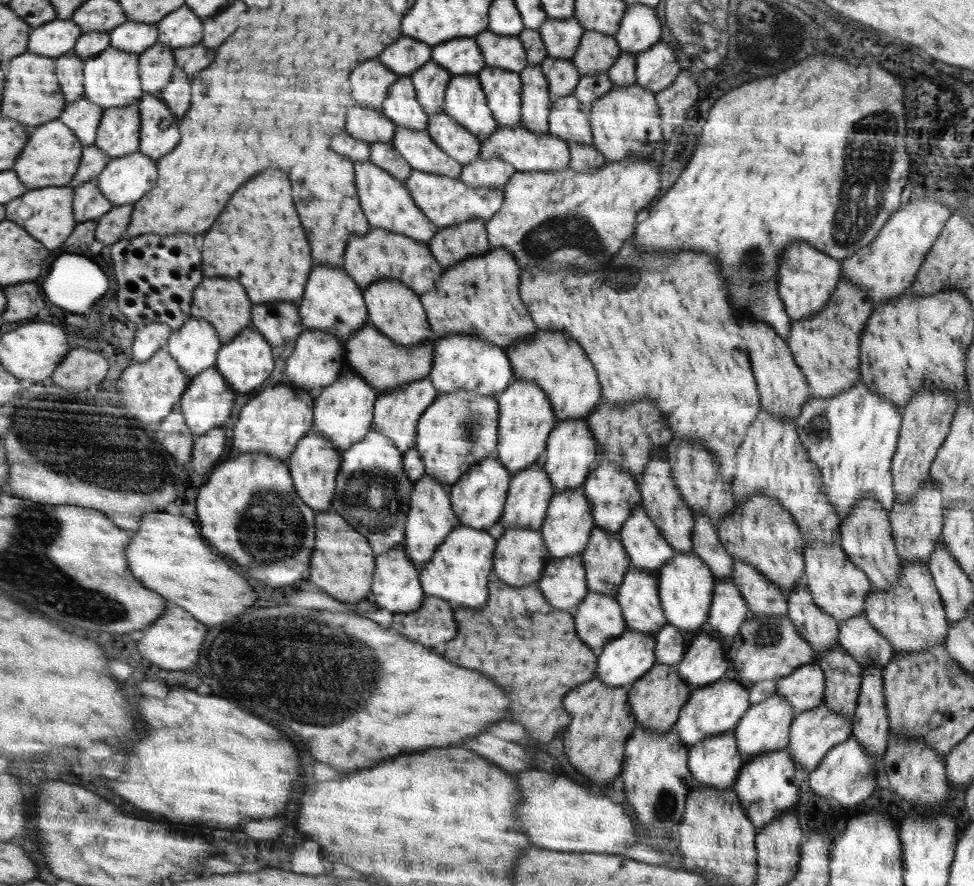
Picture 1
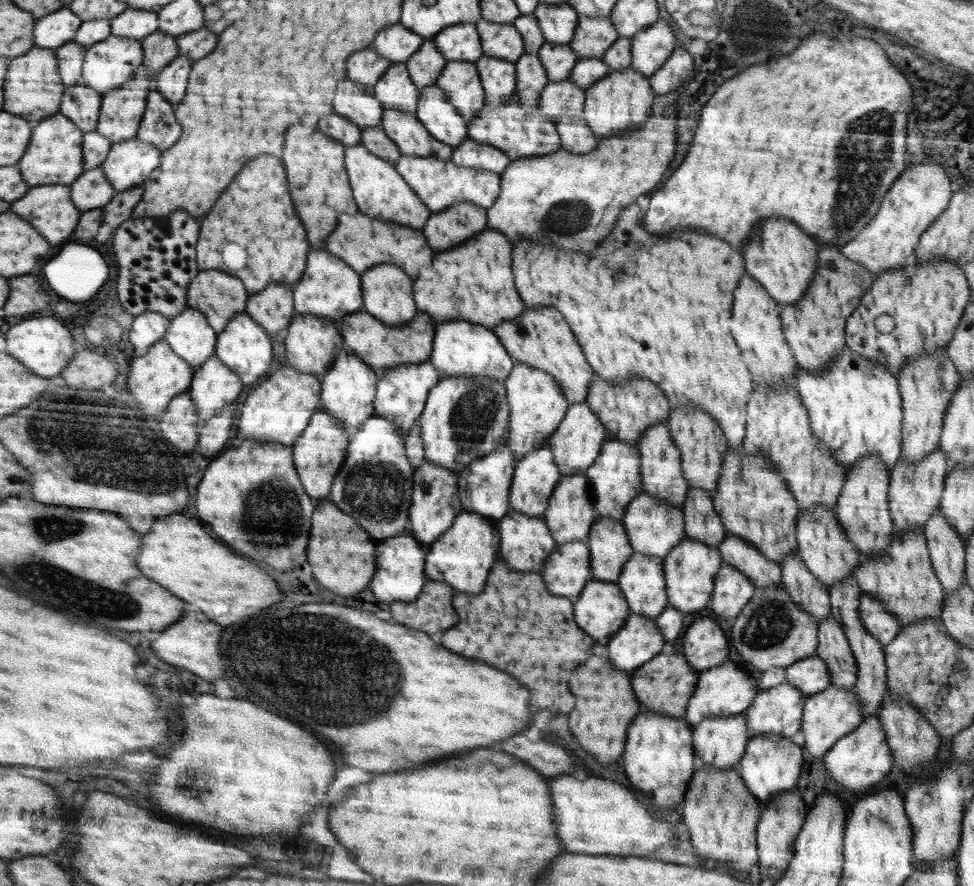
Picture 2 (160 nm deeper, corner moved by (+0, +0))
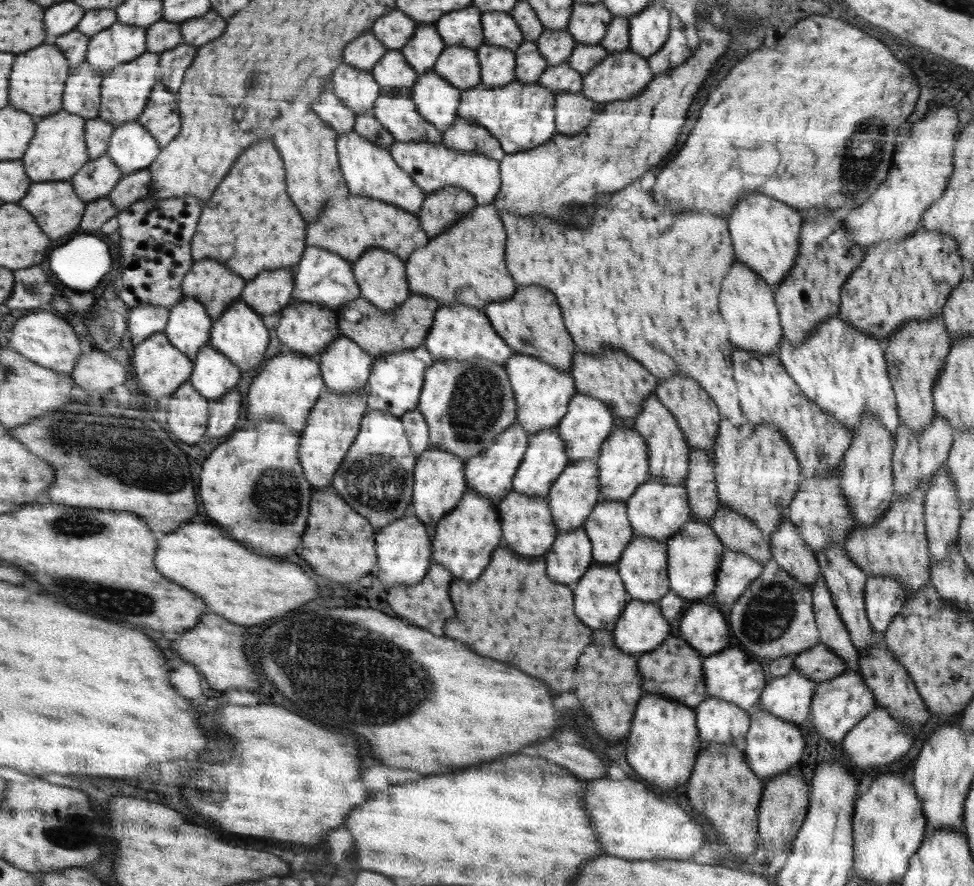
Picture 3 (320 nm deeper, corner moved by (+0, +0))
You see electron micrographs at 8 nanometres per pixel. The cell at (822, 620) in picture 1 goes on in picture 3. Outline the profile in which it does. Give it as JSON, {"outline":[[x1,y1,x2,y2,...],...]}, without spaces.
{"outline":[[784,519,768,540,772,557,779,568,811,590,815,580,821,575,820,564,812,550,804,545,796,525,789,519]]}

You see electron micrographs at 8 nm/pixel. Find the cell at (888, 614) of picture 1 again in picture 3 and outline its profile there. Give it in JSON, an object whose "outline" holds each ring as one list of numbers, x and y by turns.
{"outline":[[916,489,901,499,892,502,891,507,875,523,858,525,849,532,846,554,856,568,867,578,889,578,902,584,909,594,926,588,930,584,930,563,928,540,924,518,925,494]]}

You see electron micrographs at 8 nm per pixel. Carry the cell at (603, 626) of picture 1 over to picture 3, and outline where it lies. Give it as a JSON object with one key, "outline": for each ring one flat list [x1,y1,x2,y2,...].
{"outline":[[598,564,596,568,588,571,577,584,576,616,580,616,580,620,584,620,584,624,588,624,590,628,613,632,616,623,632,599,616,567]]}

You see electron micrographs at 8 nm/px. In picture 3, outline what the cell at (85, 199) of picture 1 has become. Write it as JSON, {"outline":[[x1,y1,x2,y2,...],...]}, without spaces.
{"outline":[[102,153,96,160,90,160,70,182,74,185,80,200,88,204,108,197,120,177,120,169,110,155]]}

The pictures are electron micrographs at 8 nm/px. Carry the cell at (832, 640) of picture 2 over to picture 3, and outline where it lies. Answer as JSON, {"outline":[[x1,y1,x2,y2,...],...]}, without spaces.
{"outline":[[822,575,815,580,810,591,821,643,835,652,836,656,844,659,848,672,858,673,857,648,853,645,850,633,838,615,831,592]]}

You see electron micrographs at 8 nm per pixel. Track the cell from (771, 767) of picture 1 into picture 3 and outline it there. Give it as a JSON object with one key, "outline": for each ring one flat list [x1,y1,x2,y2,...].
{"outline":[[758,704,750,711,749,717,750,728,741,749,751,771,760,780,766,782,768,779,775,778,776,775,782,775,783,772,790,771,792,768,798,768,806,748,804,738,797,725,770,714]]}

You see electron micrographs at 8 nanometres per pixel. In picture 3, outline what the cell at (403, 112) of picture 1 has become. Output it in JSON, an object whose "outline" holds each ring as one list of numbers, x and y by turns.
{"outline":[[387,49,386,54,376,62,371,76,383,92,400,93,410,91,419,80,419,74,407,64,406,57,399,50]]}

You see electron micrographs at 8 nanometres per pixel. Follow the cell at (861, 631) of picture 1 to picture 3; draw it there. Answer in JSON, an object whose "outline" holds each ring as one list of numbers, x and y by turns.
{"outline":[[867,578,865,610,871,628,884,634,894,616,904,608,909,590,889,578]]}

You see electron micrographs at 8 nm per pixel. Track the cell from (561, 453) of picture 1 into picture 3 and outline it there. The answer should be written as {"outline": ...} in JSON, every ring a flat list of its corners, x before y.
{"outline":[[576,393,575,398,571,399,567,414,563,416,562,422,557,427,566,445,566,453,570,457,570,462,598,458,612,426,614,426,614,418,604,401,587,394]]}

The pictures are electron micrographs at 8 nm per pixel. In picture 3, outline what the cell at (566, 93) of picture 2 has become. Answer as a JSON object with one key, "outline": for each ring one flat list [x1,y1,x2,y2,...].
{"outline":[[567,63,547,66,539,78,539,83,550,90,552,94,560,94,560,92,584,93,583,76]]}

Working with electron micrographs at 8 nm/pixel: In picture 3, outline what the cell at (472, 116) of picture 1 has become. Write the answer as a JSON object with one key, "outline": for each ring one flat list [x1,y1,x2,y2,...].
{"outline":[[446,45,448,52,436,64,436,74,460,92,478,88,482,82,482,66,475,49]]}

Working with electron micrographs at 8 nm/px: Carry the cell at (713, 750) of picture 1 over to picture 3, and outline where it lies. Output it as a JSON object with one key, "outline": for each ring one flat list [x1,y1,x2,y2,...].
{"outline":[[706,697,695,709,702,747,710,743,741,746,750,728,750,711,716,697]]}

